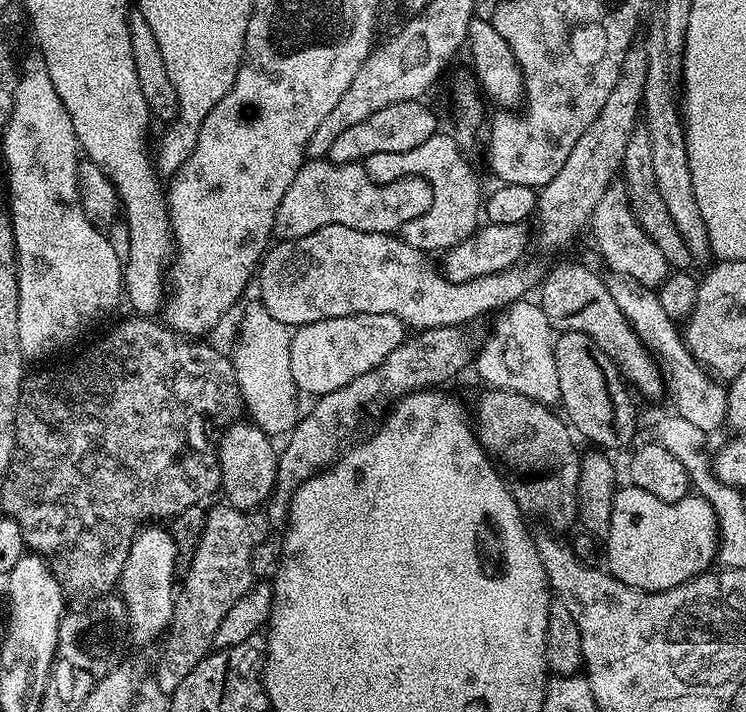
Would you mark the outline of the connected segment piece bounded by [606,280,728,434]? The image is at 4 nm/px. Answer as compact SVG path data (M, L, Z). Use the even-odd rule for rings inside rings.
M637 280L631 282L610 282L606 284L611 297L633 326L633 330L640 336L643 344L654 353L662 369L663 379L666 381L666 392L672 395L676 403L675 415L686 418L686 422L693 423L700 430L715 434L726 424L726 410L728 409L727 387L709 369L696 361L692 351L684 343L684 337L677 321L670 319L666 310L662 310L662 302L655 291L643 288Z

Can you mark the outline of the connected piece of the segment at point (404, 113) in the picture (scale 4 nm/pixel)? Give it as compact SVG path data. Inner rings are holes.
M420 100L394 102L390 106L382 106L370 118L350 126L343 134L334 138L334 146L330 146L327 159L333 164L355 164L370 158L370 154L402 154L425 143L437 135L436 116Z

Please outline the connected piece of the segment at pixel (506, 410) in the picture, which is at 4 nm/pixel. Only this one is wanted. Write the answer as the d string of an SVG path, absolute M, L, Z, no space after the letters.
M484 390L476 400L474 431L480 447L502 469L508 489L512 491L512 497L518 502L521 512L529 517L541 516L556 531L553 533L564 534L560 532L566 531L578 520L578 478L582 452L581 449L576 449L577 437L573 429L565 423L559 411L552 411L556 410L534 398L526 398L526 394Z

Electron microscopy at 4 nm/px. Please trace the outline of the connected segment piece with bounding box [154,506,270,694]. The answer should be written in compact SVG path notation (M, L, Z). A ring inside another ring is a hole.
M231 506L223 507L208 512L190 574L177 591L172 621L168 623L166 637L162 642L164 650L156 664L154 682L159 689L169 694L178 690L186 674L190 674L190 670L194 670L194 666L198 666L198 662L202 662L202 658L213 651L214 634L218 634L222 618L226 618L234 602L238 602L238 598L242 598L242 594L252 588L252 559L256 556L256 547L270 533L268 518L263 511L243 512Z

